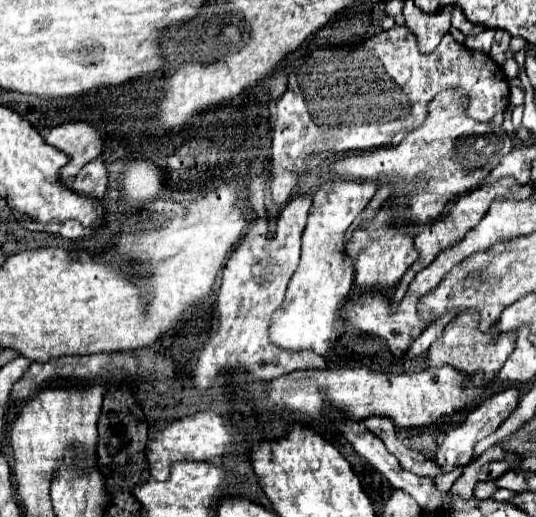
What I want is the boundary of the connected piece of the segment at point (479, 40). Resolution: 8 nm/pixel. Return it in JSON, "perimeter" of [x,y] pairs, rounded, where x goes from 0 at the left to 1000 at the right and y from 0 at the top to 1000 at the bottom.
{"perimeter":[[[903,56],[892,68],[877,68],[866,75],[866,87],[881,99],[907,99],[914,103],[914,87],[922,79],[922,56]]]}

